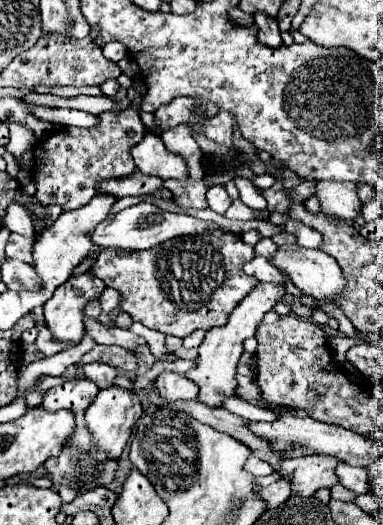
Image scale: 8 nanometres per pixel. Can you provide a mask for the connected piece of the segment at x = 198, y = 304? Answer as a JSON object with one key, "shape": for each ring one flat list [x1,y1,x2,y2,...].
{"shape":[[212,230,178,236,144,252,102,248,92,272,122,296,122,302,112,310,112,316,128,312,136,322,152,330,186,338,194,330,210,330,228,324,232,310,258,284,254,276,248,276,242,270,254,256,254,246,244,244,238,234]]}

